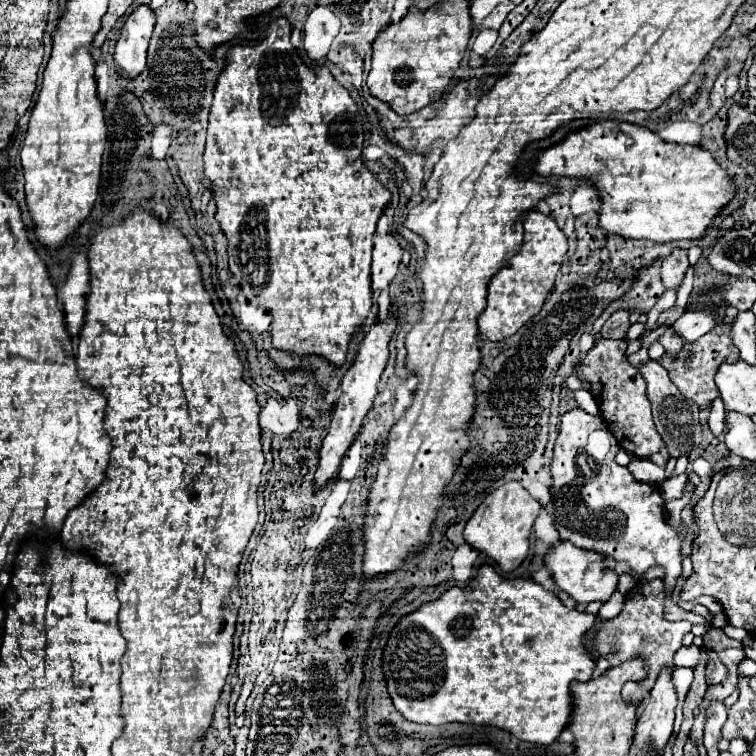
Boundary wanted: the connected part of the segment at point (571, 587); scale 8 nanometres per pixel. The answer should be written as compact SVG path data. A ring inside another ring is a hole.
M560 541L558 545L550 547L544 555L544 565L552 573L552 579L558 589L566 591L576 603L590 603L590 601L606 601L618 587L618 575L604 565L604 557L592 551L584 551L574 547L568 541Z

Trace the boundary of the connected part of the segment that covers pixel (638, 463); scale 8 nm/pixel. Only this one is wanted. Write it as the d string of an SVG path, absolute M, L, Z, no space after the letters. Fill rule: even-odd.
M632 457L630 465L628 465L630 473L640 479L640 481L652 481L654 485L662 485L662 481L666 481L666 475L664 475L664 469L654 465L652 461L648 459L638 459L638 457Z

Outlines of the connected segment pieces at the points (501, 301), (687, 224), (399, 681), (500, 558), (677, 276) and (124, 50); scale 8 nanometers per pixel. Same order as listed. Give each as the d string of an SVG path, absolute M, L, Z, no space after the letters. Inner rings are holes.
M526 211L522 215L524 225L524 243L522 249L510 259L506 267L502 267L488 285L488 305L478 317L480 333L490 341L500 341L516 333L530 317L534 317L548 293L554 287L556 273L560 271L560 265L564 261L564 255L568 251L566 235L558 229L556 221L550 215L544 215L540 211Z
M600 121L578 131L570 131L562 141L538 151L534 159L534 173L542 177L564 175L590 181L598 189L602 201L598 217L604 231L630 239L650 239L656 243L700 239L706 227L710 227L712 217L734 195L734 183L708 151L696 145L666 143L650 129L624 121Z
M482 565L476 573L476 577L466 585L466 587L450 587L446 589L436 601L420 605L416 611L404 615L398 625L392 629L384 653L382 653L382 671L386 677L388 693L394 703L394 707L414 723L428 723L428 725L444 725L444 723L474 723L474 725L494 725L500 729L510 731L522 741L530 743L540 743L540 745L550 745L560 731L568 725L570 721L570 711L572 711L572 699L570 699L570 683L572 681L588 681L594 671L594 659L590 651L582 645L584 643L584 633L594 625L594 615L582 613L578 609L568 609L552 591L546 591L540 583L532 579L506 579L494 571L492 565Z
M508 481L480 503L464 527L464 539L474 549L488 553L502 571L514 571L528 555L528 537L540 507L542 505L518 481Z
M674 249L662 261L662 283L664 283L664 287L668 289L672 285L680 285L688 267L690 267L688 251L686 249Z
M140 5L126 17L122 25L122 35L116 41L114 51L116 71L122 77L132 79L144 71L148 41L152 37L154 25L156 13L152 11L150 5Z

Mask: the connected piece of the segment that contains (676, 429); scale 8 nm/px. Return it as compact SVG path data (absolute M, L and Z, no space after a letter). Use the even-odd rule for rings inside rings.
M648 359L646 363L636 367L640 371L640 375L646 381L646 389L648 389L648 399L652 403L652 415L654 415L654 423L658 433L662 435L670 457L680 457L680 455L694 455L698 451L700 445L700 437L702 437L702 429L700 429L700 419L698 419L698 405L690 399L686 399L676 385L670 381L668 371L654 359Z

